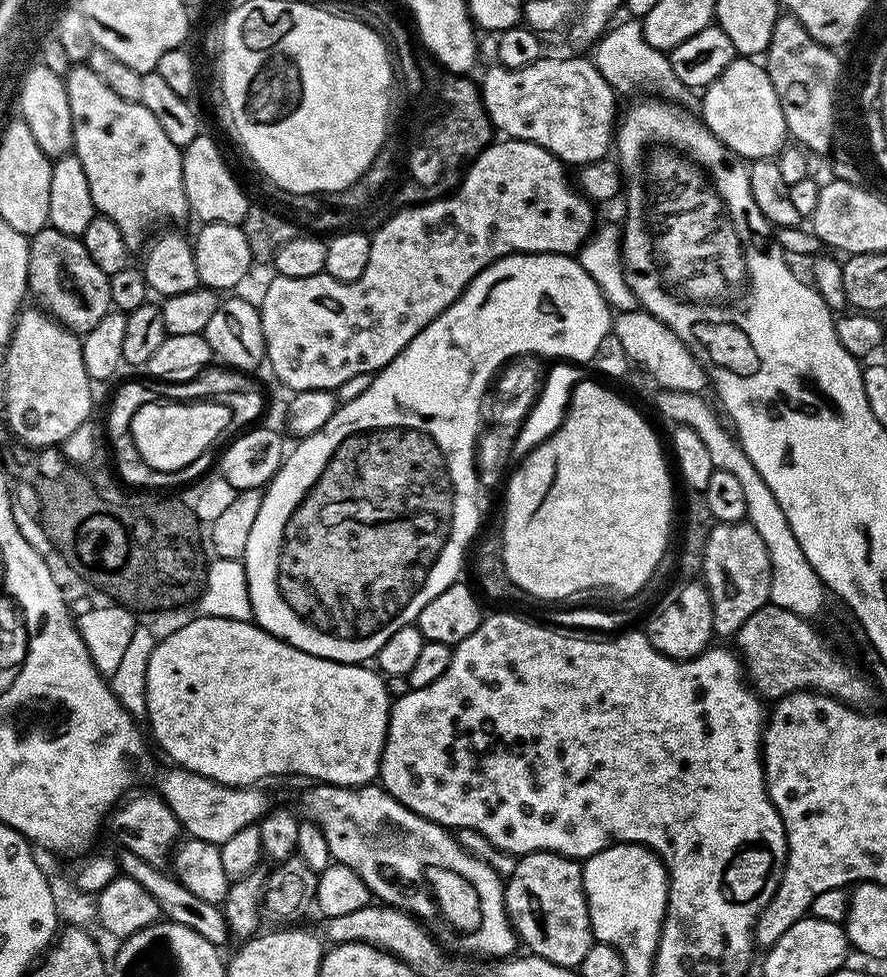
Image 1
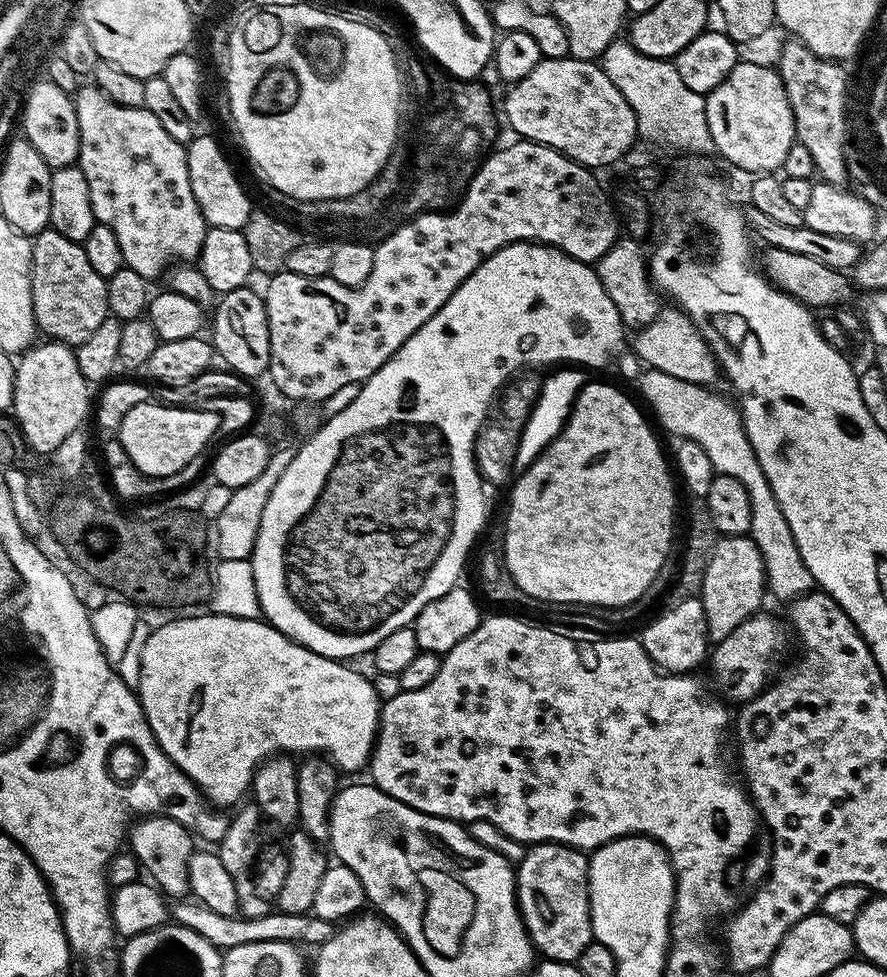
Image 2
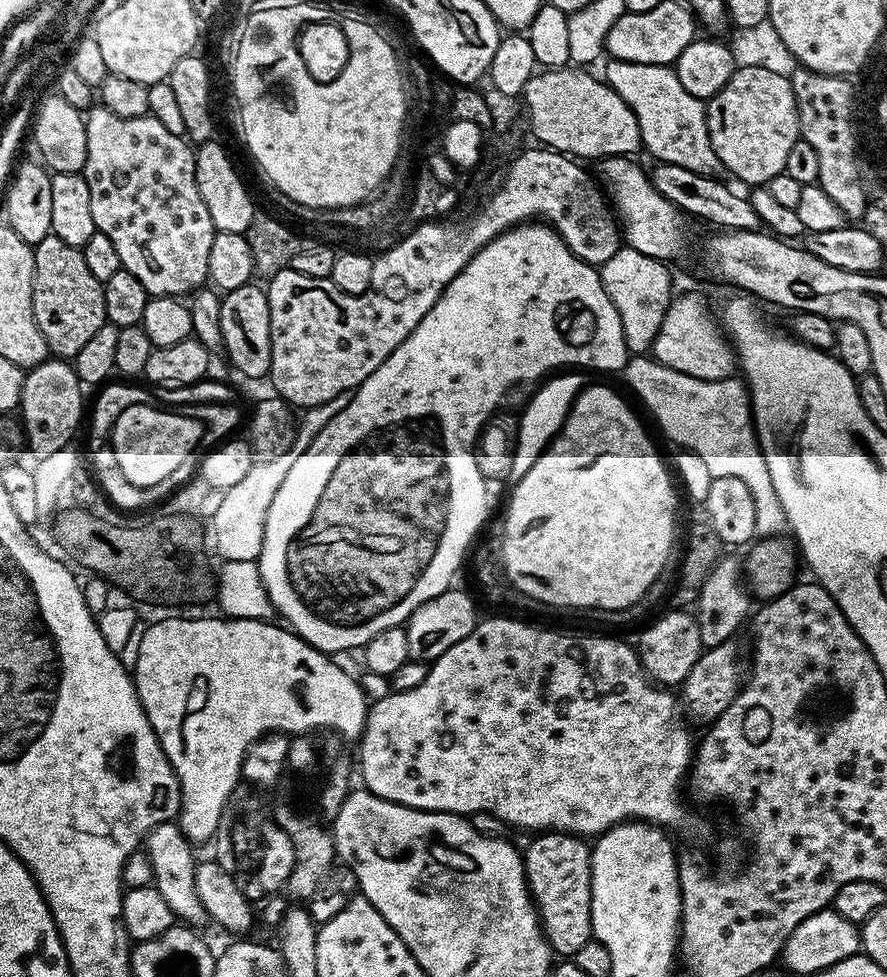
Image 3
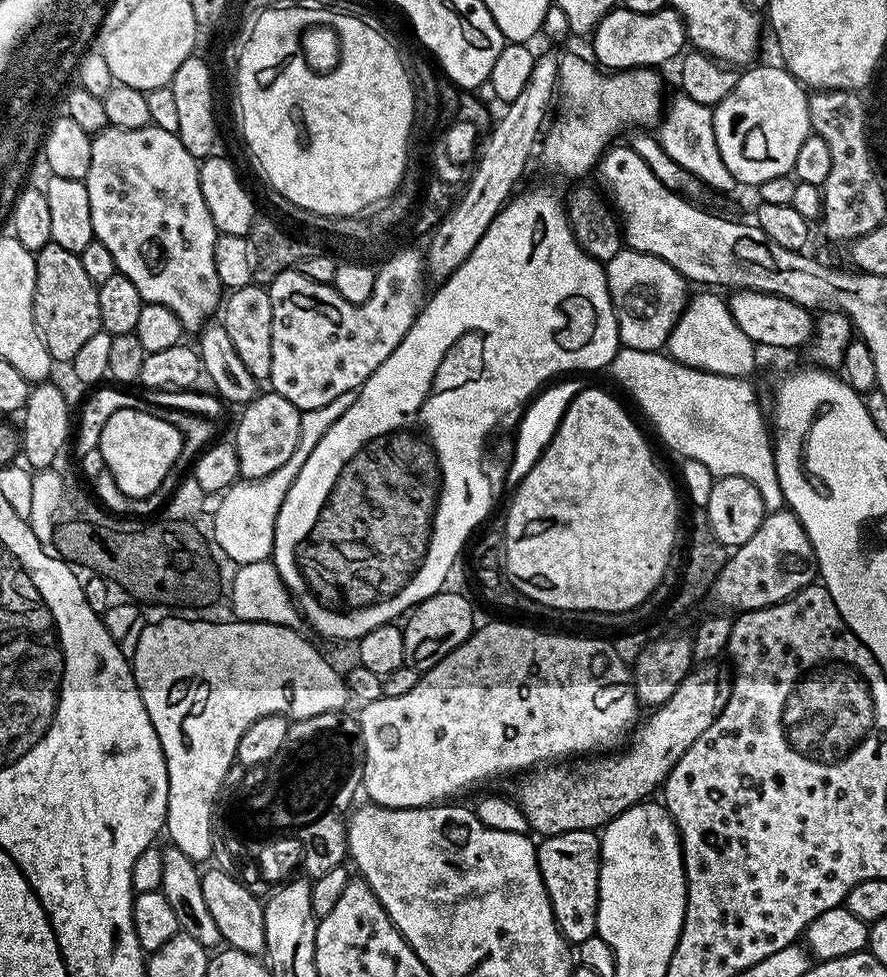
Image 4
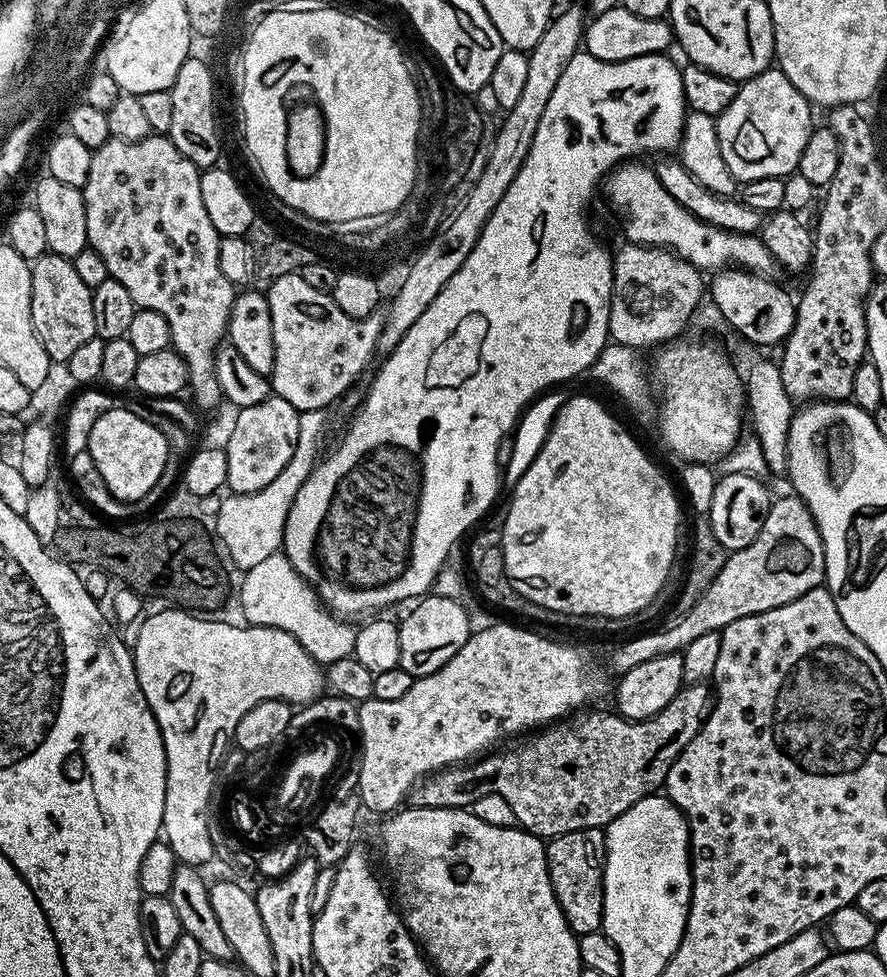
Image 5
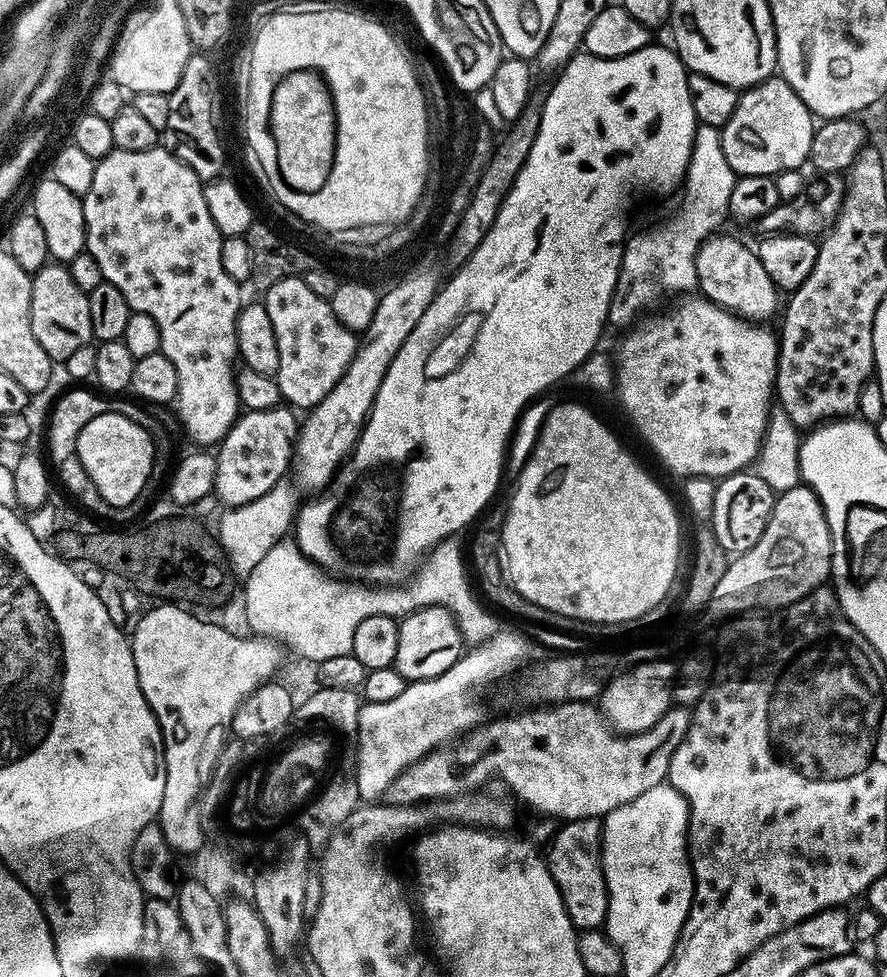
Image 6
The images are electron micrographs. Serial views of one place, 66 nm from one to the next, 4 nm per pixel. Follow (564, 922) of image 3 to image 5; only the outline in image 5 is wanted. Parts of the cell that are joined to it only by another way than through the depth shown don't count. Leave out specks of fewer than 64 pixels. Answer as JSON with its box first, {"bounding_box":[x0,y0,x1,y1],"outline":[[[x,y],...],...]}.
{"bounding_box":[547,828,604,937],"outline":[[[583,828],[547,841],[548,873],[562,914],[577,937],[601,931],[604,922],[604,828]]]}

